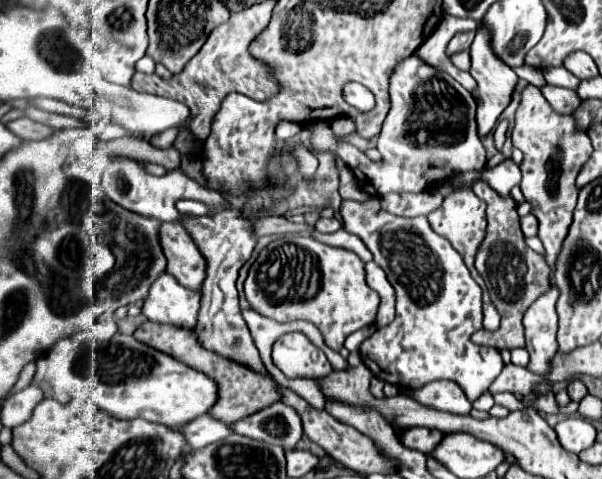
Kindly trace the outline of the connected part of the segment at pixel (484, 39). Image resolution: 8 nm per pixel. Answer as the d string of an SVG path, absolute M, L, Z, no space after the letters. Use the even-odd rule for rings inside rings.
M480 24L478 30L476 30L476 38L474 38L472 46L470 46L470 58L472 58L472 70L470 70L470 74L478 82L478 90L474 92L474 98L478 100L478 112L476 112L478 134L486 136L486 134L492 132L492 128L496 126L498 116L510 104L510 96L512 96L512 90L514 90L516 82L518 82L518 76L514 74L514 70L508 64L504 64L494 54L492 42L490 42L490 30L486 30L484 24Z

